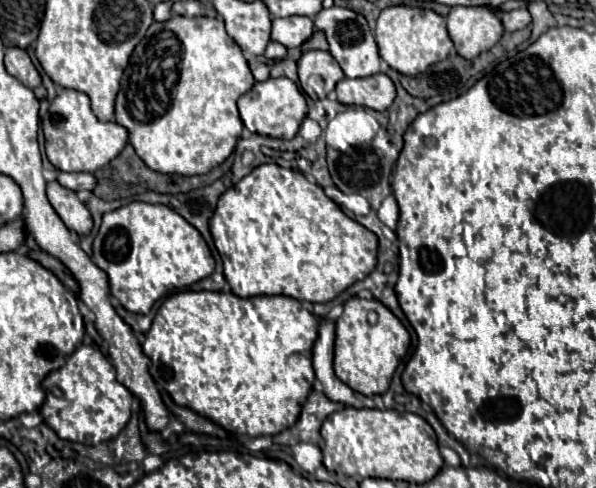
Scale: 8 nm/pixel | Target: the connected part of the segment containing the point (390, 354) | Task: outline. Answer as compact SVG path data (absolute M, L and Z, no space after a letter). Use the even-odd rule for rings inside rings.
M352 297L344 303L344 313L336 321L334 371L338 379L350 385L354 391L368 397L382 395L386 393L400 359L408 353L408 347L410 347L410 333L388 307L384 307L376 299ZM372 309L378 311L378 321L374 325L368 323L368 313Z

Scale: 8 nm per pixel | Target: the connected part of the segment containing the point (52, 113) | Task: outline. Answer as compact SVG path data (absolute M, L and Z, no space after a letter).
M60 89L48 113L42 117L42 131L46 137L48 161L60 171L94 173L116 159L128 143L128 129L116 121L100 121L90 109L88 95L74 89Z

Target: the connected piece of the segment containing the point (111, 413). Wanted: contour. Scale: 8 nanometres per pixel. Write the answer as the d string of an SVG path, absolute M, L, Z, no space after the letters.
M80 345L68 357L64 367L60 367L60 369L46 375L42 385L46 389L46 401L40 407L40 415L42 415L44 423L50 425L56 431L56 435L60 439L76 441L76 443L84 443L84 445L98 445L98 443L114 439L130 419L132 393L116 379L116 369L112 367L112 363L96 347Z

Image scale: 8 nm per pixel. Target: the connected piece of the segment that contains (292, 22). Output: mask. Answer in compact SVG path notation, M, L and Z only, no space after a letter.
M284 17L272 19L272 41L282 43L284 47L300 47L314 31L310 17Z

